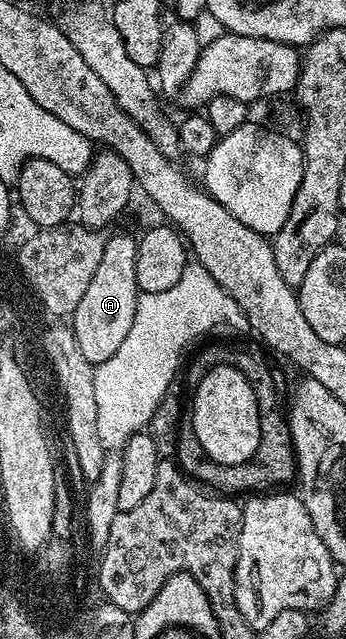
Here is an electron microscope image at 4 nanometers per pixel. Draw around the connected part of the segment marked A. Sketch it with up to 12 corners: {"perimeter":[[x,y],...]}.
{"perimeter":[[110,233],[71,329],[79,352],[109,360],[139,297],[137,238]]}

